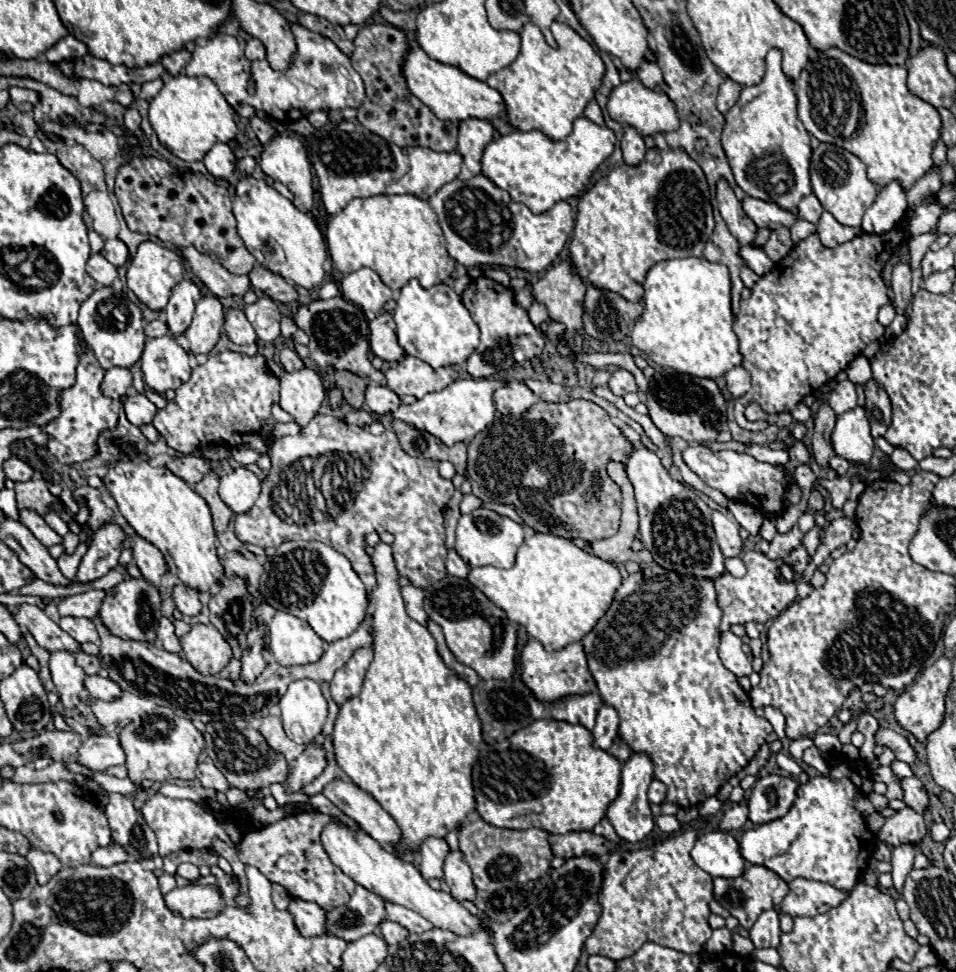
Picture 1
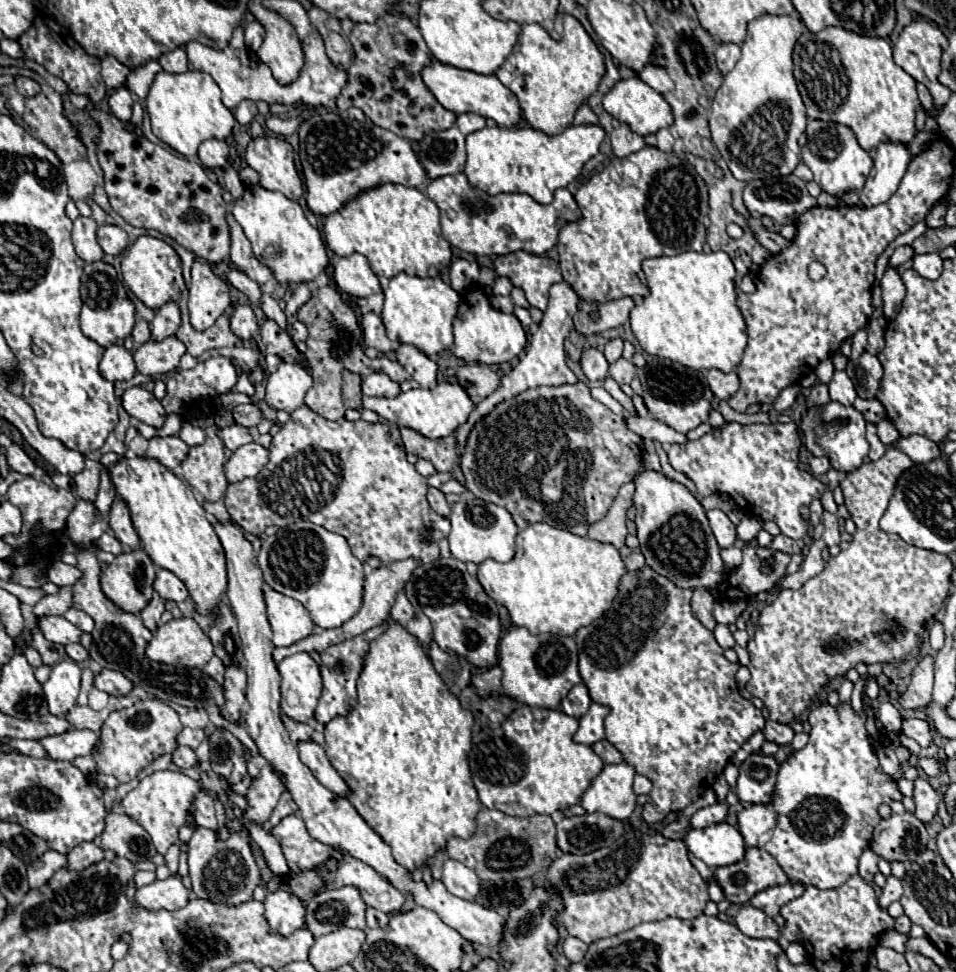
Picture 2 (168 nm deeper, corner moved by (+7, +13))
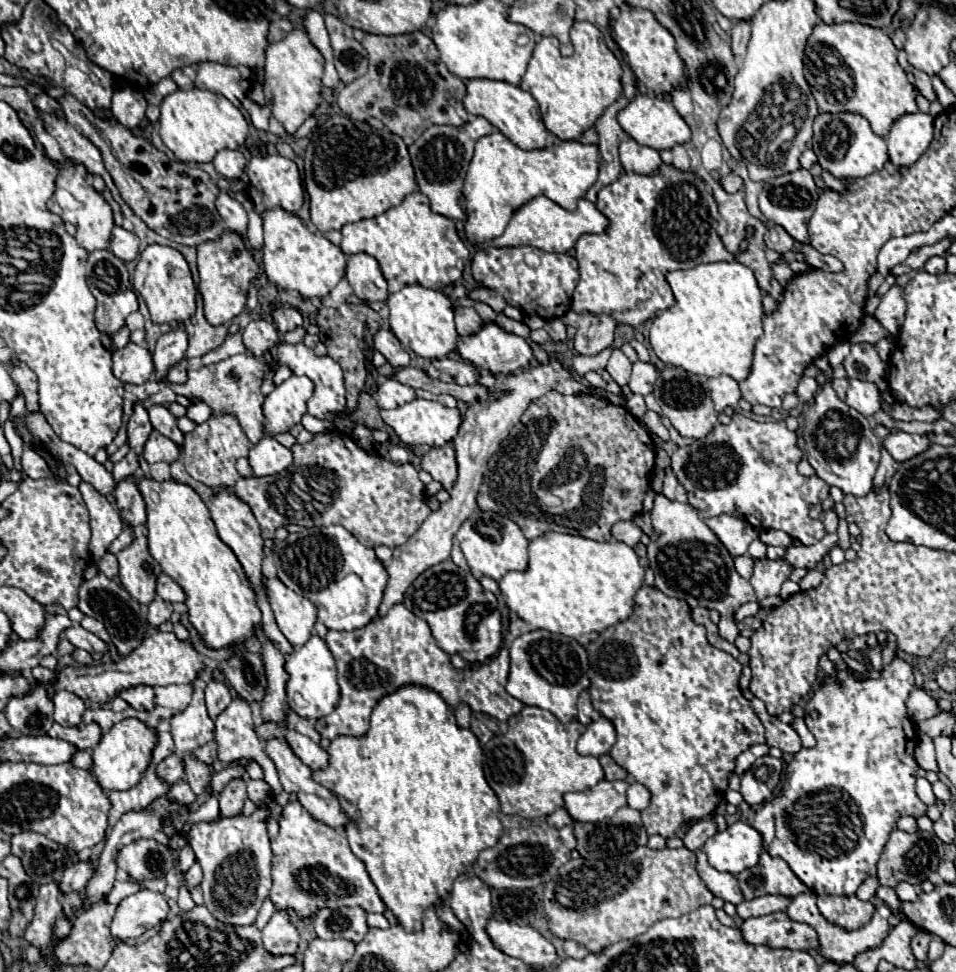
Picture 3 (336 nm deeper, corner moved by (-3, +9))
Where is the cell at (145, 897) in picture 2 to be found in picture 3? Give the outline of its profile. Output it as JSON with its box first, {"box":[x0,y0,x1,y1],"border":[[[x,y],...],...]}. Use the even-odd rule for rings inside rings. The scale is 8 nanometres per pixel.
{"box":[111,890,167,942],"border":[[[139,890],[117,904],[111,922],[111,936],[117,942],[125,942],[127,938],[139,938],[145,930],[153,928],[165,918],[167,918],[165,894]]]}

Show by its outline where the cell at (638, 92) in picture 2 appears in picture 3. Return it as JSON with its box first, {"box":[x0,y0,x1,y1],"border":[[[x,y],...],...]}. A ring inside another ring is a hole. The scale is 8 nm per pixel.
{"box":[617,94,691,150],"border":[[[637,94],[625,110],[617,116],[621,128],[641,146],[649,146],[653,150],[667,150],[677,144],[685,144],[691,140],[691,130],[685,124],[685,120],[679,116],[675,106],[665,96],[643,96]]]}

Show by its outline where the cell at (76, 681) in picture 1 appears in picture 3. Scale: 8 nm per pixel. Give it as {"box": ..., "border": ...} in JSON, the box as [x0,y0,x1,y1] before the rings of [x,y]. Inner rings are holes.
{"box":[53,690,85,726],"border":[[[61,690],[53,696],[53,704],[55,704],[55,722],[57,724],[77,726],[81,722],[83,712],[85,712],[85,700],[81,700],[79,696]]]}

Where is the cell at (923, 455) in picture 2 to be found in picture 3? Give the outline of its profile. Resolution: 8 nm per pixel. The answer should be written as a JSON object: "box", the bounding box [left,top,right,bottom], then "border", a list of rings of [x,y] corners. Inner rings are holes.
{"box":[883,432,929,462],"border":[[[891,432],[883,438],[883,446],[887,448],[887,452],[893,456],[893,460],[897,462],[905,462],[913,456],[917,456],[919,452],[923,452],[925,448],[929,448],[929,440],[925,436],[919,434],[907,434],[907,432]]]}

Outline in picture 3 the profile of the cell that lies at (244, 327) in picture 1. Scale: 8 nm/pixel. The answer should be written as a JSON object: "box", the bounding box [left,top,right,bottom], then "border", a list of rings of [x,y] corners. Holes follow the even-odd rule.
{"box":[243,320,279,358],"border":[[[253,320],[243,330],[243,342],[247,350],[251,350],[257,358],[261,358],[265,352],[273,350],[279,344],[279,332],[267,320]]]}

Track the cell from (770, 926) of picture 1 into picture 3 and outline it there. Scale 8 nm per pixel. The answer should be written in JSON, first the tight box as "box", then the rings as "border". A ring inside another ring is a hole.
{"box":[739,912,819,950],"border":[[[775,912],[759,918],[747,918],[739,926],[747,944],[765,944],[771,948],[817,950],[819,938],[813,926],[791,920],[785,912]]]}

